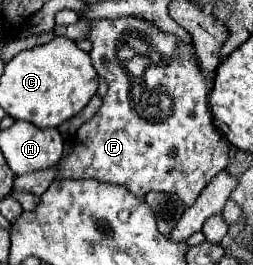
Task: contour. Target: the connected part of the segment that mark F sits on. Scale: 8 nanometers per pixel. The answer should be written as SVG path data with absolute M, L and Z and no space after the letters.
M103 18L89 24L87 40L91 42L91 60L99 76L109 84L103 104L95 116L77 130L73 152L61 162L57 178L95 178L101 182L121 184L129 192L143 196L149 192L173 192L185 206L193 206L201 190L225 170L229 156L229 142L217 134L207 110L205 78L197 70L197 56L191 46L177 42L173 34L161 34L157 28L141 18Z

